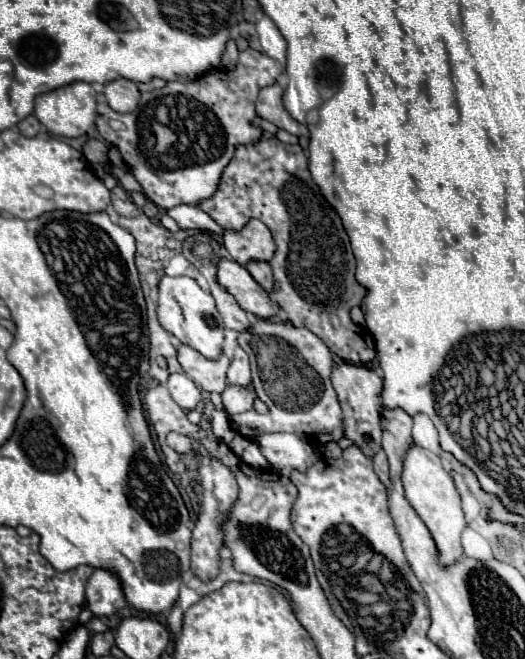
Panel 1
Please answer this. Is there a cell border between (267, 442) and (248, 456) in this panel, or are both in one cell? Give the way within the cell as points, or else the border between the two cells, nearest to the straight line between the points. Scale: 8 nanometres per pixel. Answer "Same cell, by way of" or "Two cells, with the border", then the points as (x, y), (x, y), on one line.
Two cells, with the border (253, 441), (254, 445), (257, 445), (258, 449), (262, 452), (262, 455), (264, 455), (264, 457), (266, 457), (266, 459), (272, 464), (273, 470)

